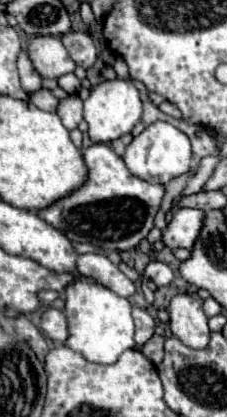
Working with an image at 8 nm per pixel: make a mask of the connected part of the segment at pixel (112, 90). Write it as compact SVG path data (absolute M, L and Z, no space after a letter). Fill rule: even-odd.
M125 79L101 81L91 89L91 95L83 101L83 119L89 125L89 137L93 143L109 143L119 139L123 133L131 133L135 123L141 119L141 99L133 83Z

